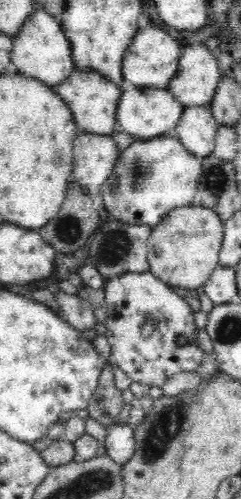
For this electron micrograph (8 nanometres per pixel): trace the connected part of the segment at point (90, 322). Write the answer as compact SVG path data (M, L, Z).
M59 291L55 294L55 300L60 305L58 314L78 331L88 331L98 323L93 307L77 295Z

